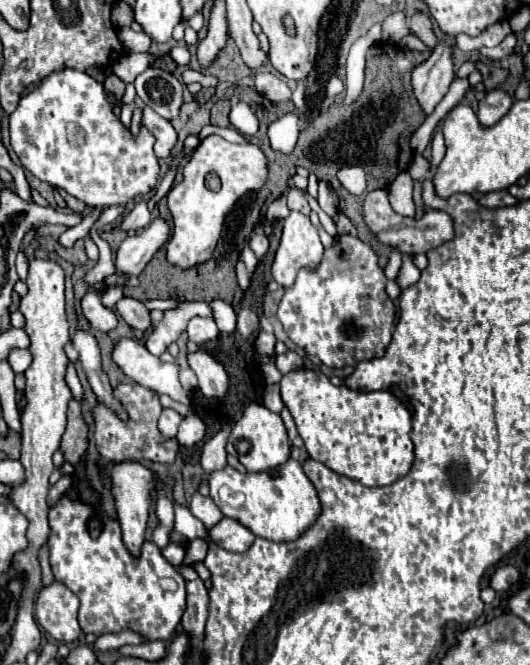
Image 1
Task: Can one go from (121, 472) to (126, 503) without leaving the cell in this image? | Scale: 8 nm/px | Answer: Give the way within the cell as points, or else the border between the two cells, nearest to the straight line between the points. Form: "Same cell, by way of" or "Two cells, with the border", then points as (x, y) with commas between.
Same cell, by way of (124, 488)

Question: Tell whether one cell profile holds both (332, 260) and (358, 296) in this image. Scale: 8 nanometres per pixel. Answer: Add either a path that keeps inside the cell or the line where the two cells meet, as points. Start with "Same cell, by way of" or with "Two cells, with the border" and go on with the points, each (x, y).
Same cell, by way of (346, 281)

